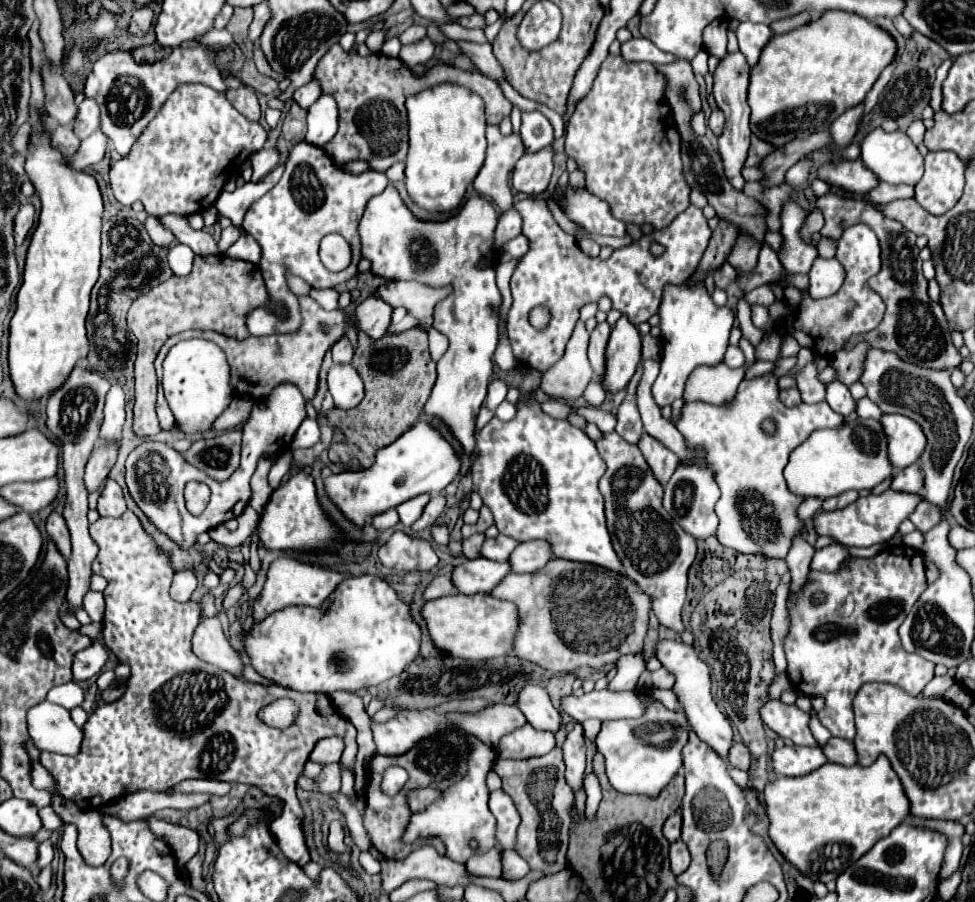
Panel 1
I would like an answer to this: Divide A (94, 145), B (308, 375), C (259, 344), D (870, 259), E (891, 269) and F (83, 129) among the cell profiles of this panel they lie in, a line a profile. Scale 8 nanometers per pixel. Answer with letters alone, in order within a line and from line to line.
A
B C
D
E
F

